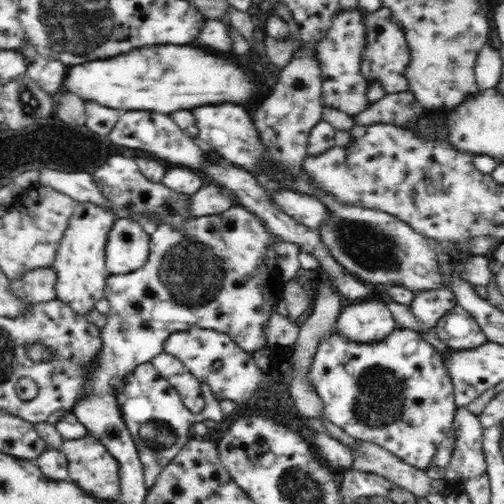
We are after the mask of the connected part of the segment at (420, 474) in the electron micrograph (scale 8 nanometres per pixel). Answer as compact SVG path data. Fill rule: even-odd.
M357 440L354 469L368 471L401 486L416 497L425 498L432 491L426 472L408 465L389 450L373 442Z

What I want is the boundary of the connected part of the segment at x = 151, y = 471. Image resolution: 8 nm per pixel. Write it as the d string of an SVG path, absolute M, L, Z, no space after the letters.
M151 362L140 363L127 376L121 388L117 400L123 421L128 427L129 433L133 436L136 448L138 449L144 473L145 483L150 489L156 483L160 472L180 452L184 444L189 441L190 426L203 420L222 420L220 400L213 396L209 384L200 384L200 393L204 400L204 408L199 413L194 413L182 402L180 394L176 393L175 387L168 382L168 379L161 377Z

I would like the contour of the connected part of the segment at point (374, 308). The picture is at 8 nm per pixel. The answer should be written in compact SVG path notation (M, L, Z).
M380 298L364 304L344 306L338 315L334 332L354 342L374 342L386 338L398 327L387 304Z

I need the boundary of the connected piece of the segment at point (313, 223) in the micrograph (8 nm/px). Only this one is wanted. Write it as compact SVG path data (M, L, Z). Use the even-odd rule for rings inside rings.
M292 190L276 191L270 197L286 214L313 231L318 232L331 219L327 207L315 196Z

